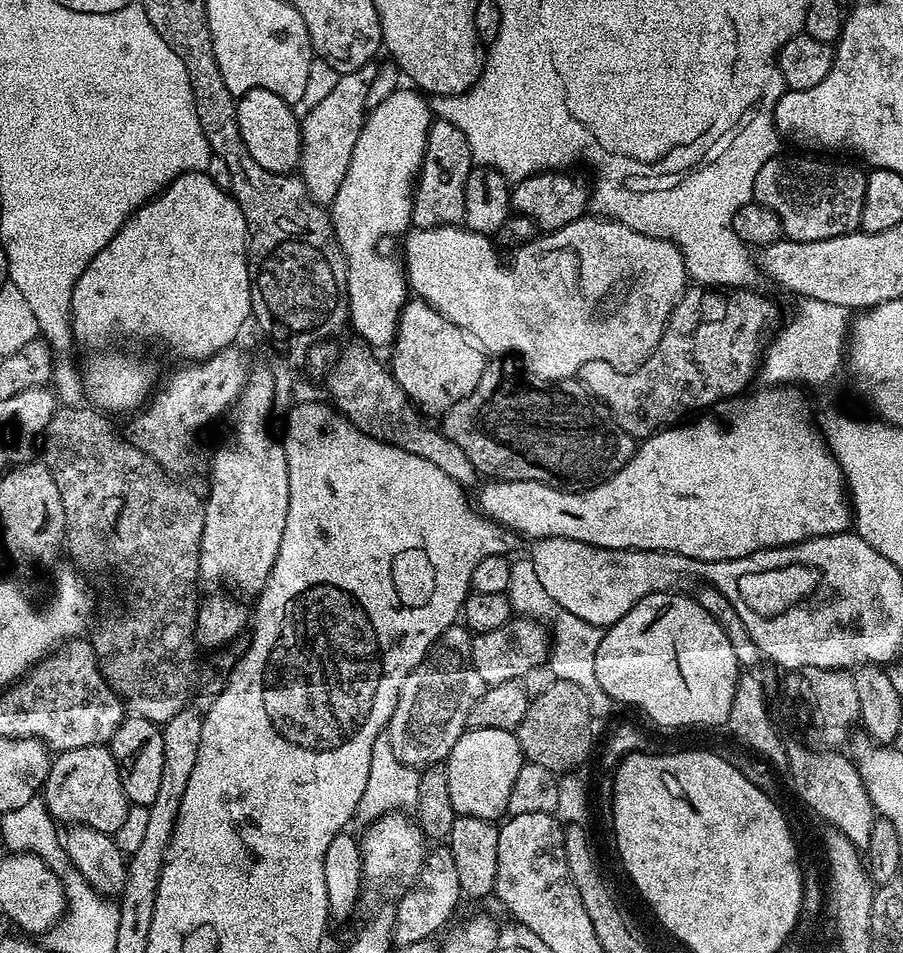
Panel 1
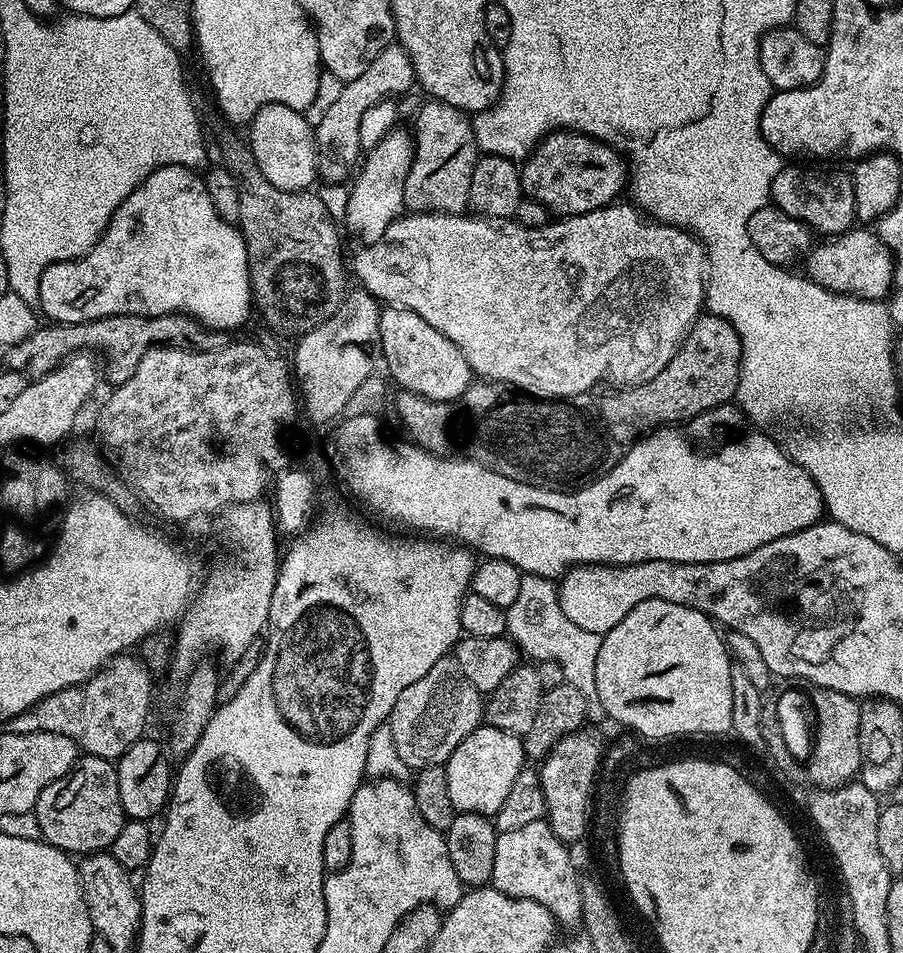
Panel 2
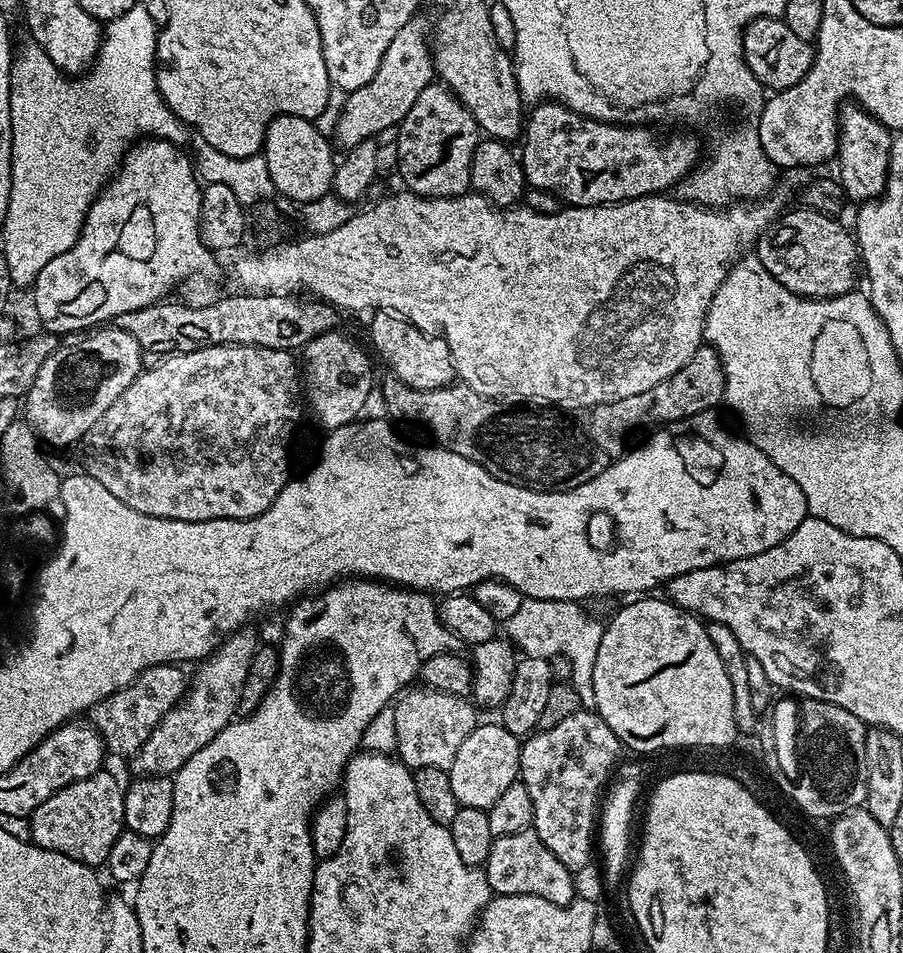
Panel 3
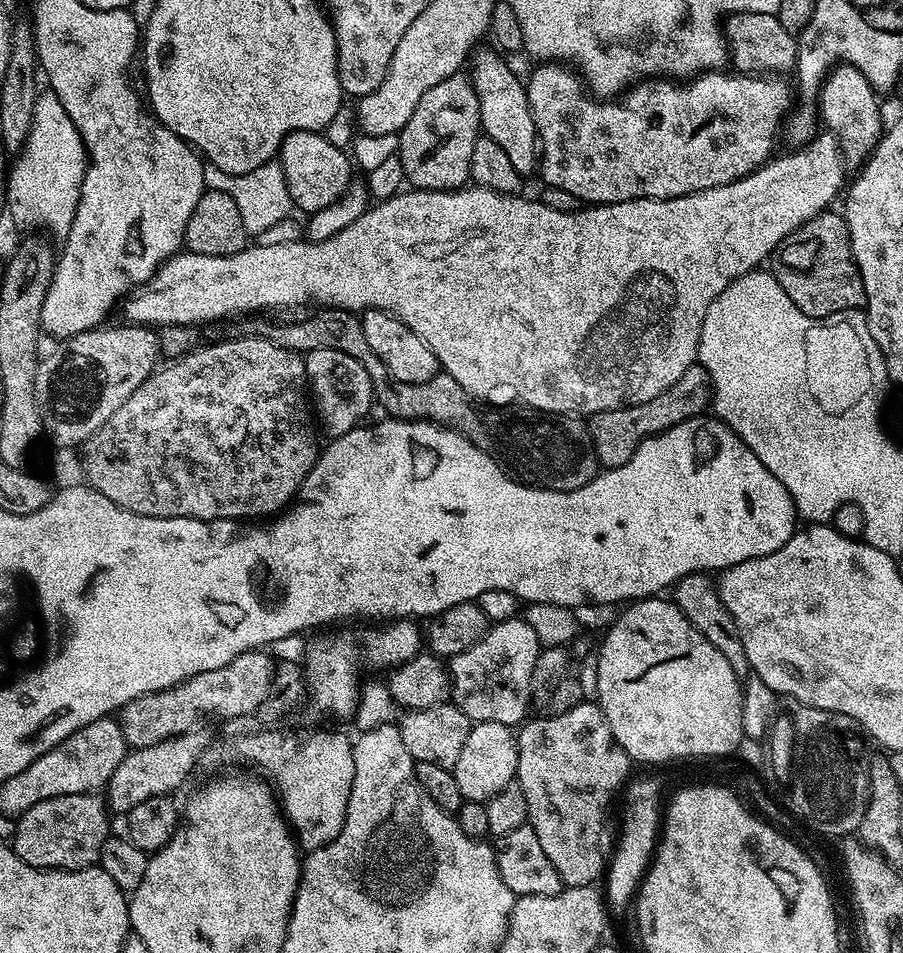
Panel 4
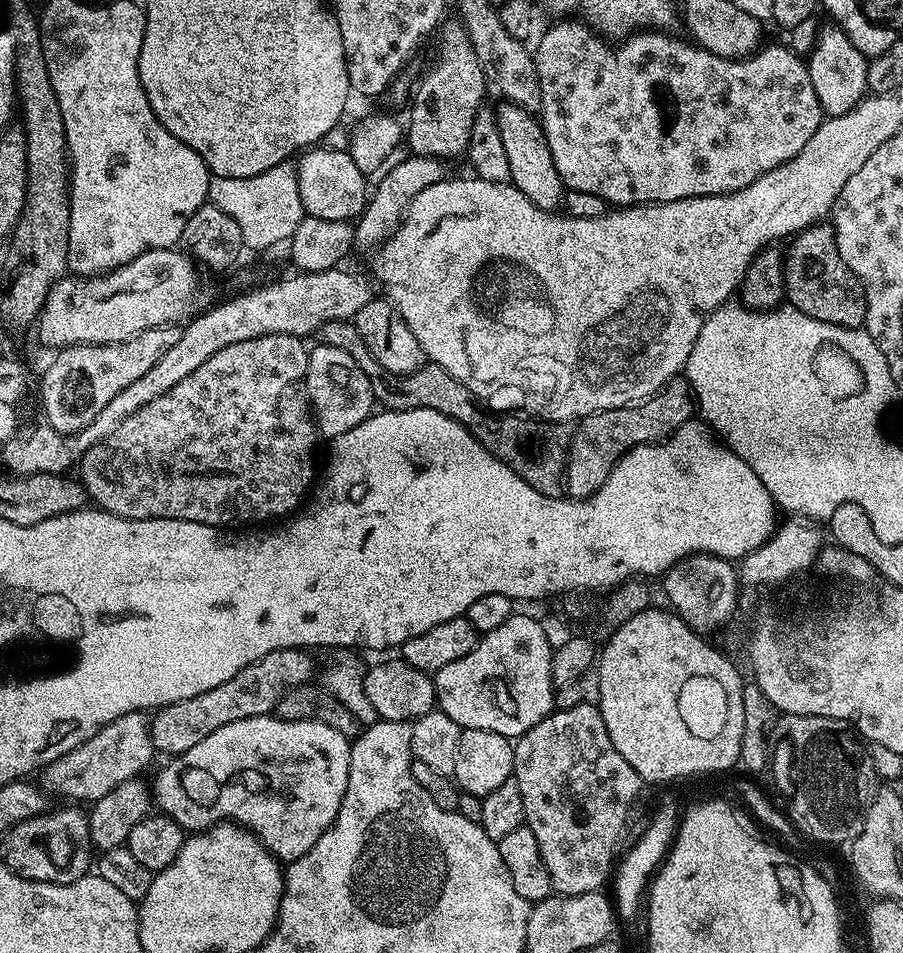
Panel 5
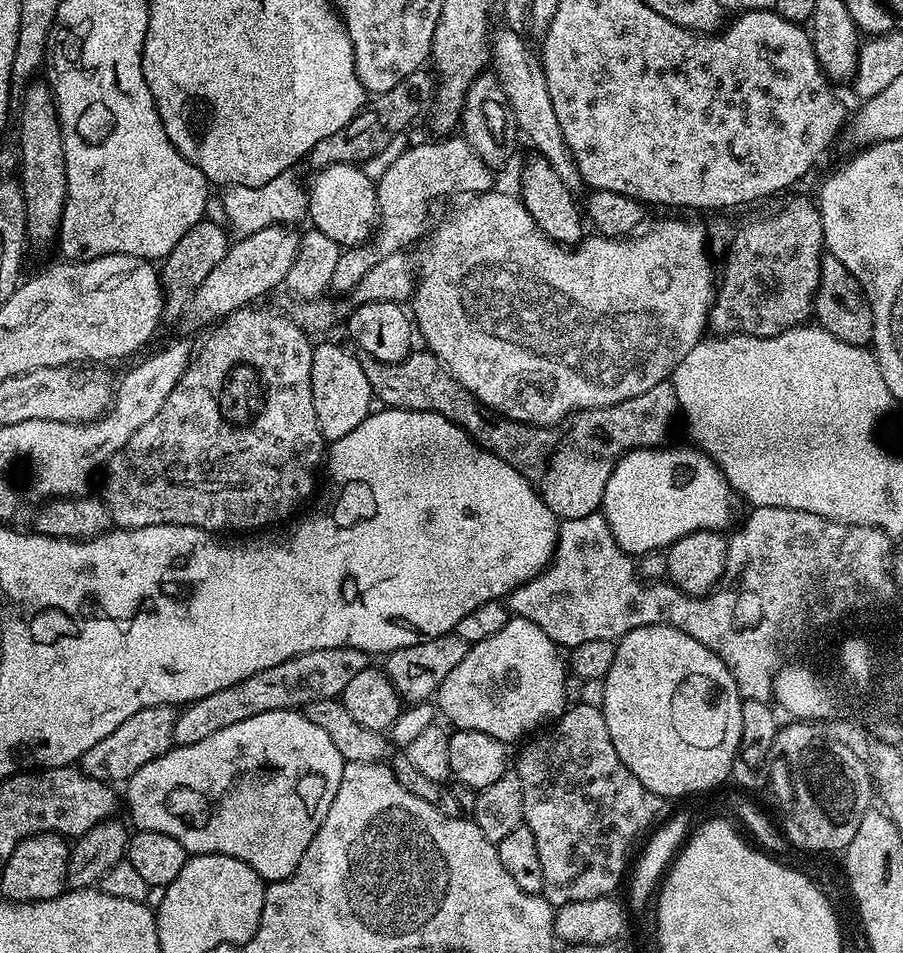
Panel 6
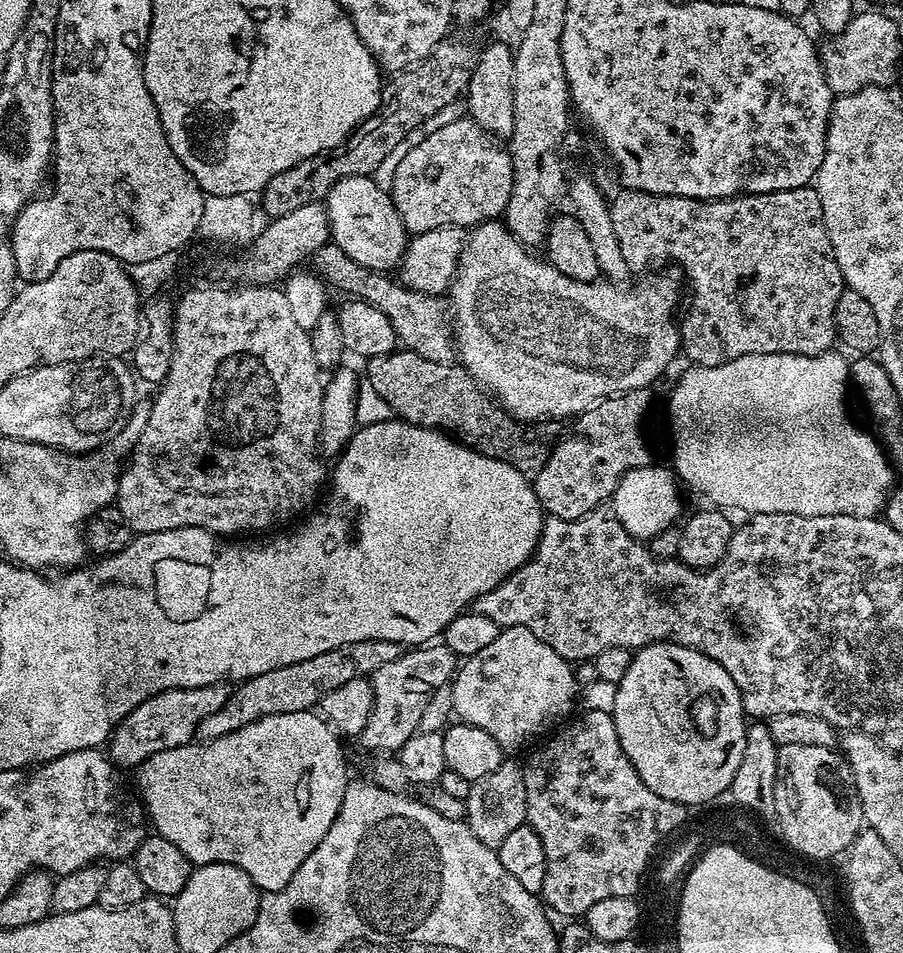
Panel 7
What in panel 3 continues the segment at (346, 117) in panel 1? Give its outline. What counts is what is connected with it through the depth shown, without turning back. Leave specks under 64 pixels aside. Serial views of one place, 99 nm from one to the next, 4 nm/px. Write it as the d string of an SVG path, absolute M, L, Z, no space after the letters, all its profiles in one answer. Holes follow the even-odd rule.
M414 18L402 26L402 30L398 30L397 36L390 41L386 54L382 54L382 66L378 66L378 74L374 74L366 86L348 93L341 117L338 118L335 143L340 143L344 150L356 148L363 140L379 137L379 132L399 125L406 114L410 114L410 106L414 106L418 94L422 94L422 90L426 90L433 80L430 36L426 24L420 18Z

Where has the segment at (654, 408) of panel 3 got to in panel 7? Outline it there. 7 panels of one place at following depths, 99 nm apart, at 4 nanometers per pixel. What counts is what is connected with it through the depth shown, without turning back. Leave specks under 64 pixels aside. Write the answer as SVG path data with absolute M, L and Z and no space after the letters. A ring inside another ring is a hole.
M639 388L611 396L571 421L568 436L555 441L546 466L534 477L536 497L548 516L577 520L611 501L618 482L635 468L650 463L648 444L644 441L644 415L652 404L651 391Z

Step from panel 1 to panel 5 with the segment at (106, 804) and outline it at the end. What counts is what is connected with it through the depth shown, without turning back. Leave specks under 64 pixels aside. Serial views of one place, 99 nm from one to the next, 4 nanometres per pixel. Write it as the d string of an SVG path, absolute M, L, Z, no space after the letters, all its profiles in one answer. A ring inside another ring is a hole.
M68 806L72 808L56 808L45 810L38 816L31 816L22 822L18 822L3 837L4 856L3 863L12 871L18 873L23 880L34 882L50 882L51 884L73 884L78 878L89 875L90 865L94 860L94 849L90 838L90 826L88 825L88 812L80 809L80 806Z

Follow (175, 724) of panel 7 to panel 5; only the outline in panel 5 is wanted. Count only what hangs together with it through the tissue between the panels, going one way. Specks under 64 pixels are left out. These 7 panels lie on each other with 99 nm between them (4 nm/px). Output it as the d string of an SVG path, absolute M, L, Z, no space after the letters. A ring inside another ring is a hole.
M143 712L122 714L114 722L102 726L94 738L86 738L82 746L74 746L70 754L62 754L42 770L42 784L49 793L57 792L60 796L69 796L69 801L95 802L110 790L122 786L122 782L135 779L140 771L154 757L152 747L152 725L149 717Z

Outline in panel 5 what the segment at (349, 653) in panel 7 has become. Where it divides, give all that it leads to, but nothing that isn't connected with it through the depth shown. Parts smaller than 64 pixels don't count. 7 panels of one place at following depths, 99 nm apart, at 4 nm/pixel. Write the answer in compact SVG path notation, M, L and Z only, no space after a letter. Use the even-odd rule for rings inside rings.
M279 648L266 654L258 662L248 664L230 682L206 690L194 698L168 704L165 708L151 713L152 747L157 753L165 752L165 757L181 756L190 746L202 742L206 734L214 734L221 726L230 726L242 718L254 718L275 713L278 702L292 688L307 684L313 679L312 660L307 651L298 648Z

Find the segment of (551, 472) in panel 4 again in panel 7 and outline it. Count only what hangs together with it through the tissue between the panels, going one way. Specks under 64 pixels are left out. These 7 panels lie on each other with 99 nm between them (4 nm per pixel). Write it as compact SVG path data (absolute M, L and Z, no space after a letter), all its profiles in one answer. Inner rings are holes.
M407 350L367 357L366 382L392 407L399 419L423 428L438 428L467 448L506 462L524 476L534 478L546 466L558 432L548 422L525 422L505 412L469 372L455 363L443 364Z

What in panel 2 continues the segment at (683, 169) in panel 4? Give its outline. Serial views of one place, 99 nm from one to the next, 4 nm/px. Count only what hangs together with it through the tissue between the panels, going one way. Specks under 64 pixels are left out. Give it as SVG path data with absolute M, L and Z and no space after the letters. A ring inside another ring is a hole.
M557 130L541 140L520 168L520 185L524 196L542 202L549 213L560 218L581 216L607 208L626 188L626 164L611 144L584 136L581 132Z

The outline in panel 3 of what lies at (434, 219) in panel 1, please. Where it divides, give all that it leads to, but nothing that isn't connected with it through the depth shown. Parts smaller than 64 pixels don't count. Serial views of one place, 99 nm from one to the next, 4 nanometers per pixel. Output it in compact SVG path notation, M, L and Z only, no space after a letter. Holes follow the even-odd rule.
M439 82L428 84L395 132L396 164L407 191L435 198L463 196L471 189L470 166L482 133L470 110L449 88Z

